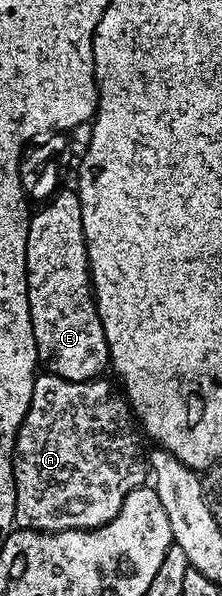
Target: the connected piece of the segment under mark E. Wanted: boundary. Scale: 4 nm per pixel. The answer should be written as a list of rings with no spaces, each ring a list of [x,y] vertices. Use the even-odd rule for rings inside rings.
[[[56,190],[31,217],[25,249],[29,313],[39,358],[45,367],[47,363],[46,370],[65,381],[84,383],[108,370],[111,354],[95,308],[79,192],[63,190]]]

